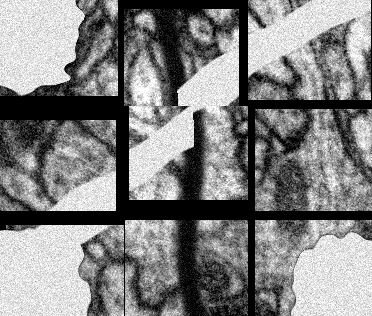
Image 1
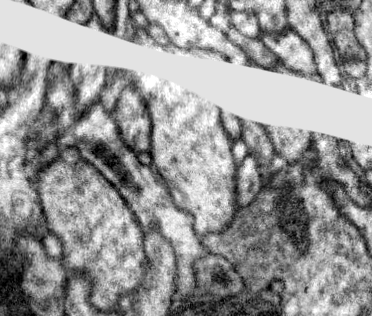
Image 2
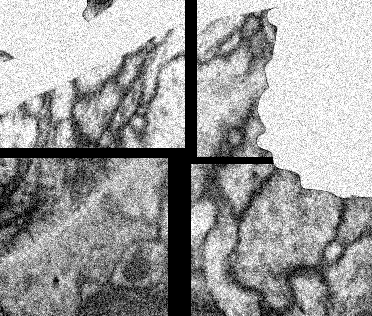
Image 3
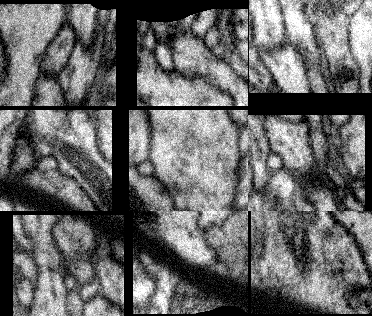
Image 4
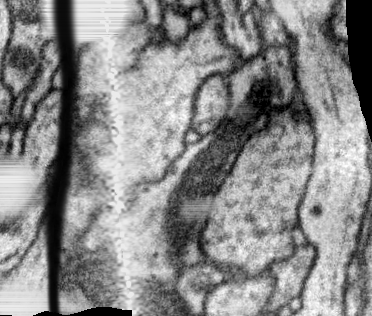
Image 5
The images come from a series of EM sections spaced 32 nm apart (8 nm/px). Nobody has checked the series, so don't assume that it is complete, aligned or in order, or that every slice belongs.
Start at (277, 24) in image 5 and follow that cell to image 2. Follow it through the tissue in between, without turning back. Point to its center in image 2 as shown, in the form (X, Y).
(80, 14)

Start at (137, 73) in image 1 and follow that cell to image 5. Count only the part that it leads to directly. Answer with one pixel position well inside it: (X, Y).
(211, 101)

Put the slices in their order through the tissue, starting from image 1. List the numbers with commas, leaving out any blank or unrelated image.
1, 3, 2, 4, 5

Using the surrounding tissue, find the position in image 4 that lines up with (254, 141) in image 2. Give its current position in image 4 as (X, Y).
(250, 131)

